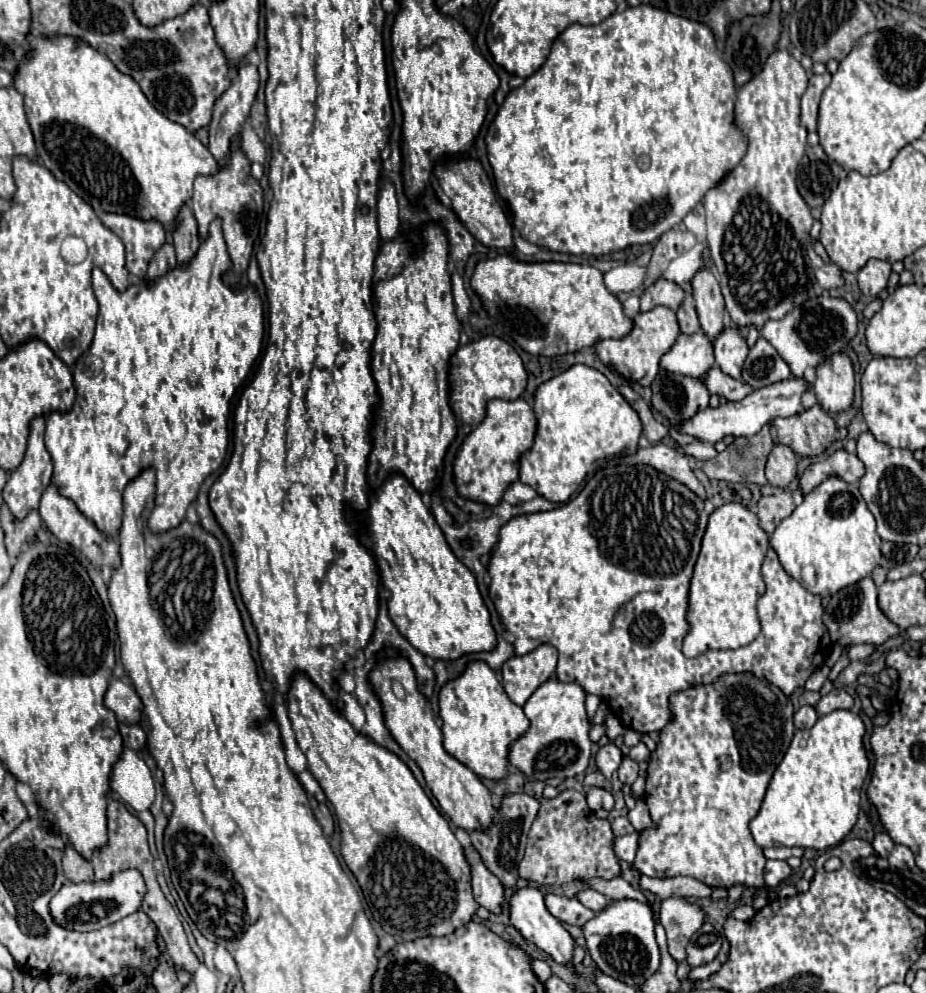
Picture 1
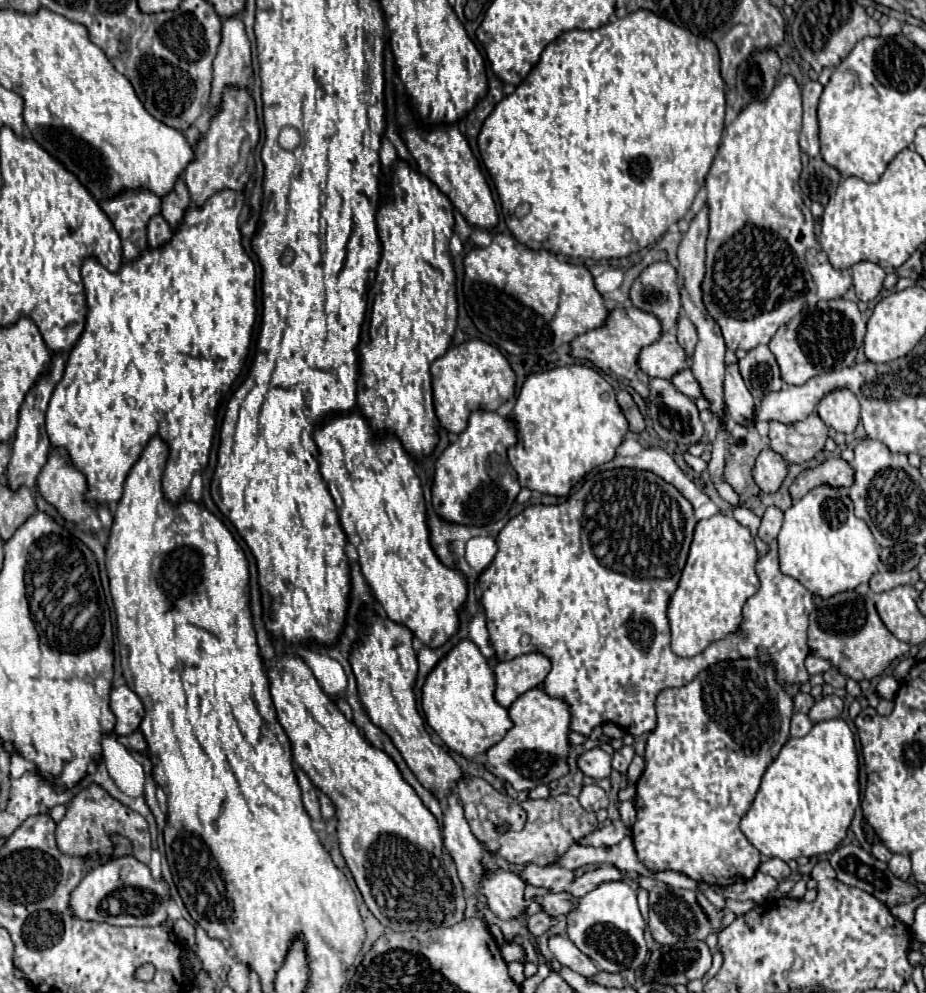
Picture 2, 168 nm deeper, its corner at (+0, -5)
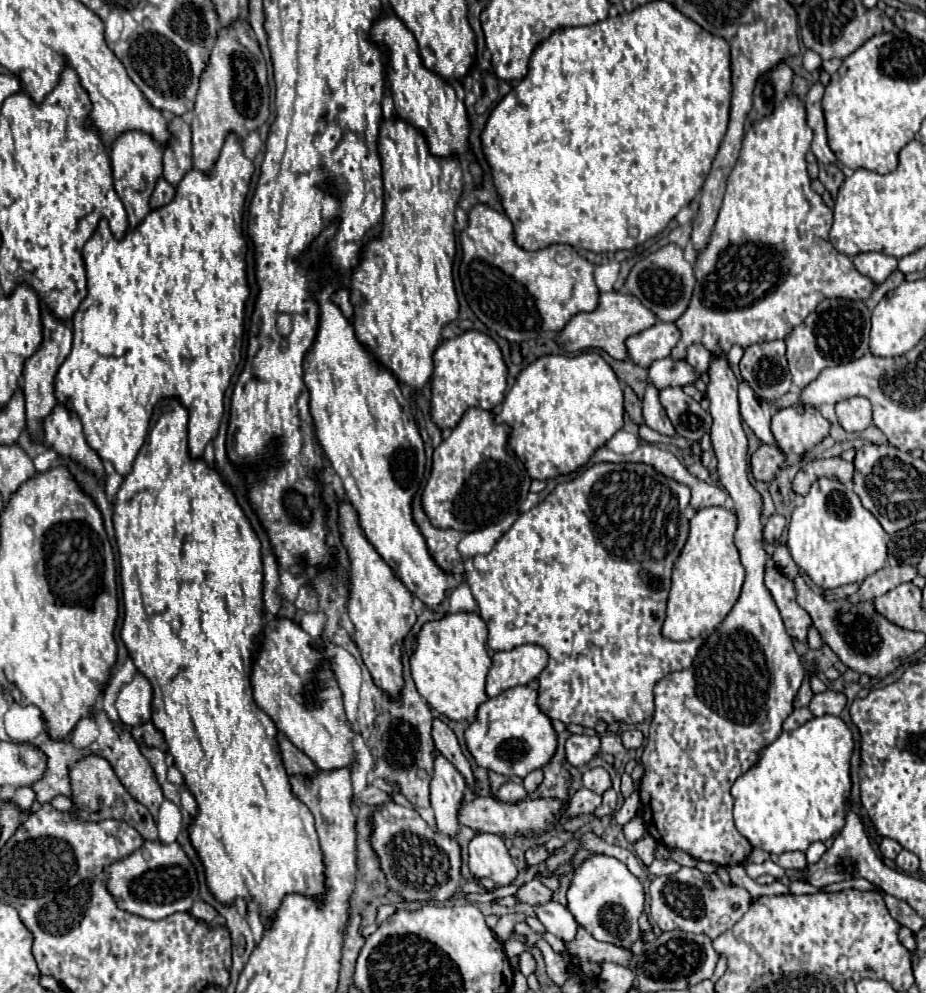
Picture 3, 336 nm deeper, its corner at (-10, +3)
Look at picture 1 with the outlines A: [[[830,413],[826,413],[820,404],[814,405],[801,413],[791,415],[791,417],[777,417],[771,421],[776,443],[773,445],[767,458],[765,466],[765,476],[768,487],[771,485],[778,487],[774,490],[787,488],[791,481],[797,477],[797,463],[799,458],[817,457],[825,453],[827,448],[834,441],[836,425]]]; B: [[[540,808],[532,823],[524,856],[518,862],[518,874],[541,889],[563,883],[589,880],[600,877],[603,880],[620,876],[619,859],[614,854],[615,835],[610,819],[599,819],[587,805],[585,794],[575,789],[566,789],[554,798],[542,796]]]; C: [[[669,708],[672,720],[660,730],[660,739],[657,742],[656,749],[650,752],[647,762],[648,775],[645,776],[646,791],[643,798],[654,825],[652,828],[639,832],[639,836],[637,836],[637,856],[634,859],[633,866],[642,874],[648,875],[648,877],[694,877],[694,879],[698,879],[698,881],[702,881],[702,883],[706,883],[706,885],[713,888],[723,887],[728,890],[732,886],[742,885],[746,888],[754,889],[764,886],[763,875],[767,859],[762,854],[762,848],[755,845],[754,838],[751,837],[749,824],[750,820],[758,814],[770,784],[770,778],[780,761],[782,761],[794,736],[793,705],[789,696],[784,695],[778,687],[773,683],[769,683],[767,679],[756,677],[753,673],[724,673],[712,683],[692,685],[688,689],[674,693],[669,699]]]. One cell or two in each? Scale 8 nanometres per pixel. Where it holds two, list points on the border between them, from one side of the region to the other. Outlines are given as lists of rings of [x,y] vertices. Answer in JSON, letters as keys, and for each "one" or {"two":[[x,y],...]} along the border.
{"A":{"two":[[776,443],[785,444],[799,457]]},"B":"one","C":"one"}

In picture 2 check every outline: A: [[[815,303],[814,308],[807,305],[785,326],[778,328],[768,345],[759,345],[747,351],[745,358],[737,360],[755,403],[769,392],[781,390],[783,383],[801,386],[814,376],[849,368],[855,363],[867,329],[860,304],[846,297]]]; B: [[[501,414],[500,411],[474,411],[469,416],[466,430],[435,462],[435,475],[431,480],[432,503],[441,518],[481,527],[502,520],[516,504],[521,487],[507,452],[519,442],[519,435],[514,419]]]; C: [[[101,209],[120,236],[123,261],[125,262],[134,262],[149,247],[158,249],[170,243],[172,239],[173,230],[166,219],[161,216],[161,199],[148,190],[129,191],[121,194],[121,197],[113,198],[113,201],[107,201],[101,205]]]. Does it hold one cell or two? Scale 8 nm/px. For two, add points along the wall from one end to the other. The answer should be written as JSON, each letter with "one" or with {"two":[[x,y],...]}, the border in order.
{"A":{"two":[[767,345],[777,362],[783,382]]},"B":"one","C":{"two":[[160,215],[154,215],[147,224],[147,244],[149,246]]}}

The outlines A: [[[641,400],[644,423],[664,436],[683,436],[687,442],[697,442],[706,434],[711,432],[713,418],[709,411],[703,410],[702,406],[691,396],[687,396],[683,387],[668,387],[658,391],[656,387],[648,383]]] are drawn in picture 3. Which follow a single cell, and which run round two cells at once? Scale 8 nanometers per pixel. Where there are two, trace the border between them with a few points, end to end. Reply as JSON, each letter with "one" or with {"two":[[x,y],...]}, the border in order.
{"A":{"two":[[659,391],[658,401],[677,433]]}}

